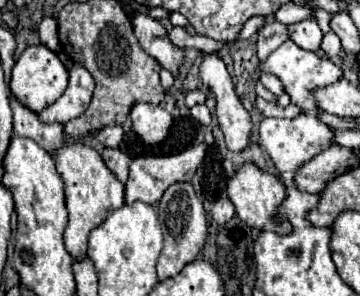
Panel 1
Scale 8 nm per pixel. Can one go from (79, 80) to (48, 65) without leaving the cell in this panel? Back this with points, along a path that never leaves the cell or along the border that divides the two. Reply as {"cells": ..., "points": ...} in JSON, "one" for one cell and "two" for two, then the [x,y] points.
{"cells":"two","points":[[38,114],[44,108],[54,104],[62,96],[64,90],[68,87],[69,71]]}

